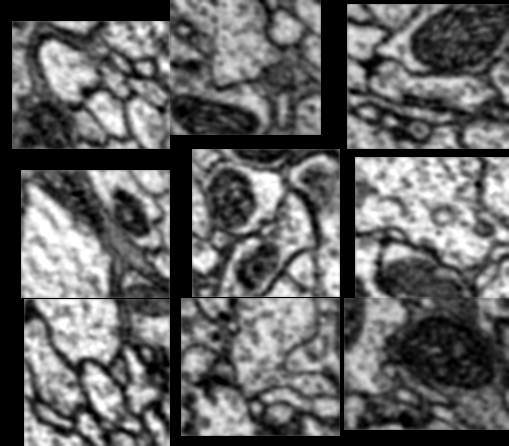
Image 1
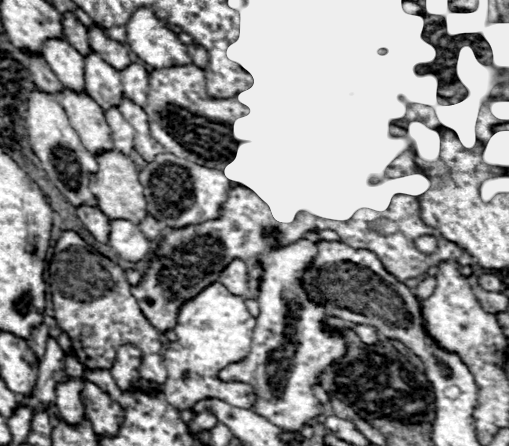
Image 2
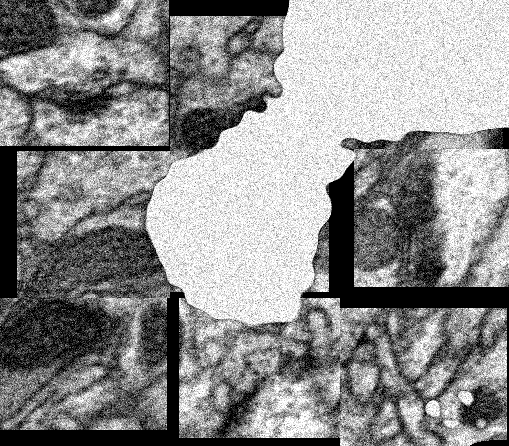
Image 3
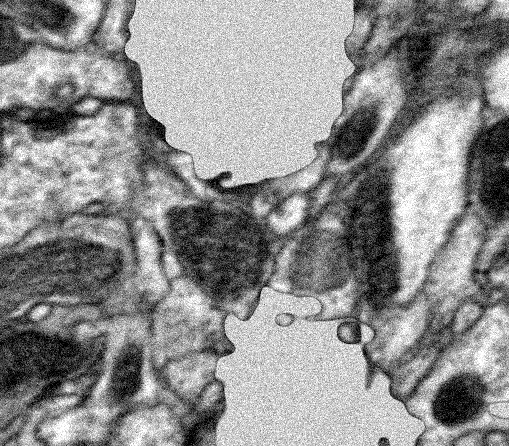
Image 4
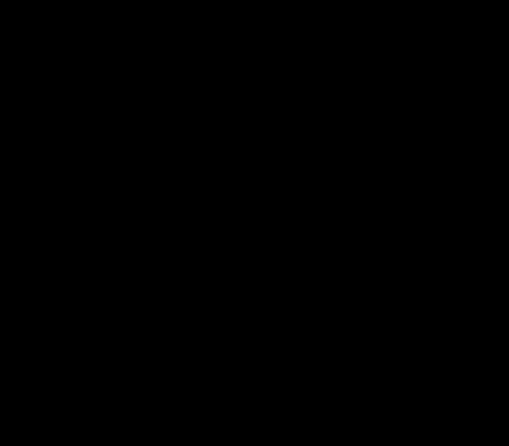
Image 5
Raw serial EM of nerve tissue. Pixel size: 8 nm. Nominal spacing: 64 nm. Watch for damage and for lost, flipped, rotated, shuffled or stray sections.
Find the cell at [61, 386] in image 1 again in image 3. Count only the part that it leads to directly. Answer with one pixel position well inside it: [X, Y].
[500, 268]

